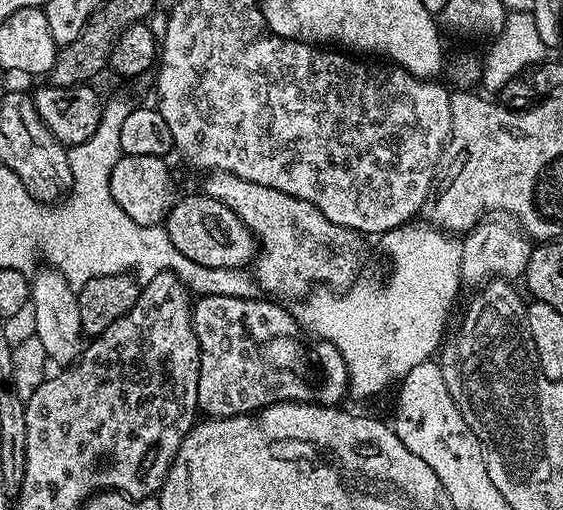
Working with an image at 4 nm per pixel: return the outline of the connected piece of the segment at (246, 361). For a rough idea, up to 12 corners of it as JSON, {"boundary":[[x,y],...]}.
{"boundary":[[199,296],[199,410],[338,407],[341,352],[266,297]]}

